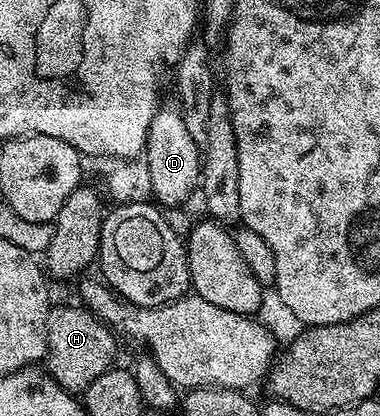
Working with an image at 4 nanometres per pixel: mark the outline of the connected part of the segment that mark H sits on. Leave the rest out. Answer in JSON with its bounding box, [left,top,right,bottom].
[46,305,117,395]

